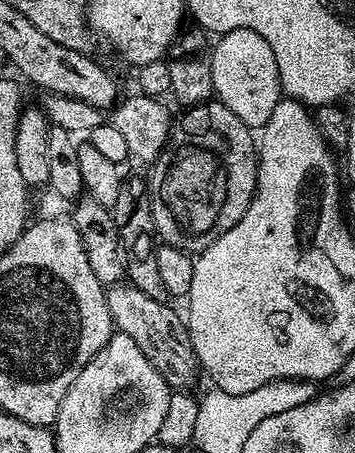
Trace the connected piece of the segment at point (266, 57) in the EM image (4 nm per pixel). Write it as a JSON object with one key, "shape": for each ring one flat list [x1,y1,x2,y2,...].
{"shape":[[234,29,222,34,218,41,219,46,209,53,217,100,229,107,229,111,233,111,233,115,240,117,253,131,261,129,283,97,273,49,261,35,248,29]]}

